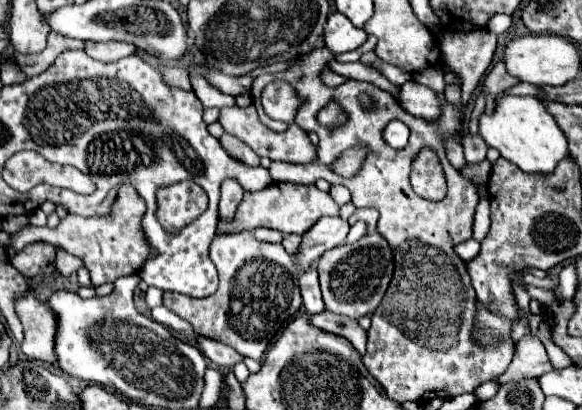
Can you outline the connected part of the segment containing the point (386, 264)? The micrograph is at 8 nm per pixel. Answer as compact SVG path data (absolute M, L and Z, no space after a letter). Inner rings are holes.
M372 232L354 244L324 252L324 256L318 260L318 274L326 310L358 320L372 314L380 304L394 274L394 254L382 236L378 232Z

